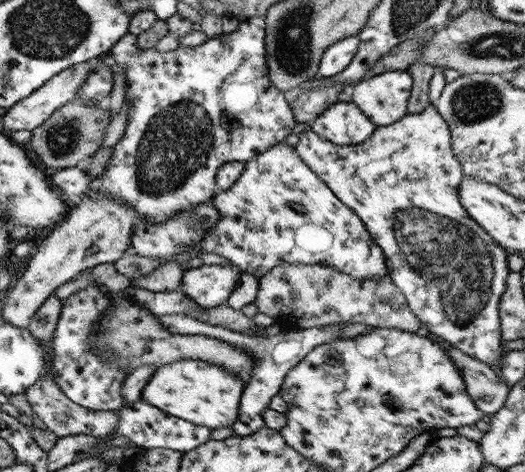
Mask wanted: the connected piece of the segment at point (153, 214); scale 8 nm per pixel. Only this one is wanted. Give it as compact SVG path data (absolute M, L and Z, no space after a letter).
M262 17L247 18L246 21L239 23L236 31L232 33L220 33L211 39L207 39L201 45L195 47L179 47L174 51L166 51L159 53L154 48L140 51L136 47L136 36L132 34L124 34L122 38L110 49L112 55L112 63L118 64L124 68L124 79L126 88L124 89L123 99L130 101L128 110L128 122L123 130L122 138L112 147L112 157L109 157L108 163L105 165L104 171L100 175L96 175L89 183L88 189L85 190L86 195L104 196L112 198L125 204L133 209L133 214L137 217L137 223L140 220L147 222L163 222L172 216L175 216L181 209L189 210L193 205L210 200L217 192L215 183L215 171L228 163L229 161L245 162L252 159L255 155L276 146L276 143L283 140L291 133L294 127L295 119L291 112L290 104L286 102L282 92L271 86L268 80L268 70L266 70L266 58L264 57L264 21Z

